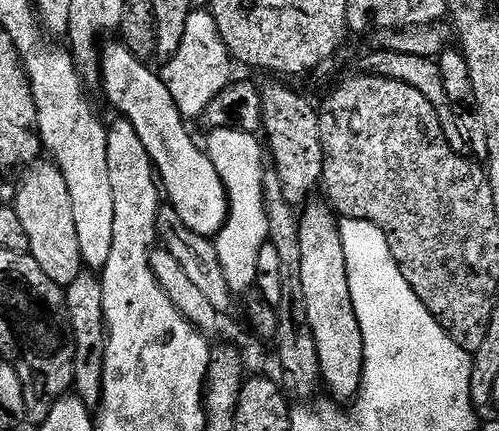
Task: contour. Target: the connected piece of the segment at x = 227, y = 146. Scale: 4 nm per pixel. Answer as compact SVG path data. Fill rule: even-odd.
M213 129L207 136L208 158L210 163L214 163L214 171L218 171L228 192L228 218L222 231L214 238L218 259L222 262L226 283L230 283L230 291L233 295L244 295L256 283L258 251L262 251L262 247L269 244L268 216L264 202L266 149L257 134L241 129Z

